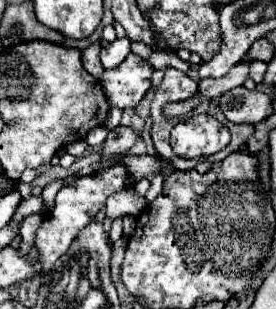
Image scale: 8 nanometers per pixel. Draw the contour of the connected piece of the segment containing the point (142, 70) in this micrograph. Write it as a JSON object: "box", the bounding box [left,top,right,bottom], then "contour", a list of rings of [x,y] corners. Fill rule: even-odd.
{"box":[100,52,152,108],"contour":[[[130,52],[120,66],[112,70],[104,70],[100,82],[106,90],[106,98],[110,106],[128,108],[128,106],[136,106],[142,100],[142,96],[148,92],[150,76],[152,76],[150,64]]]}

